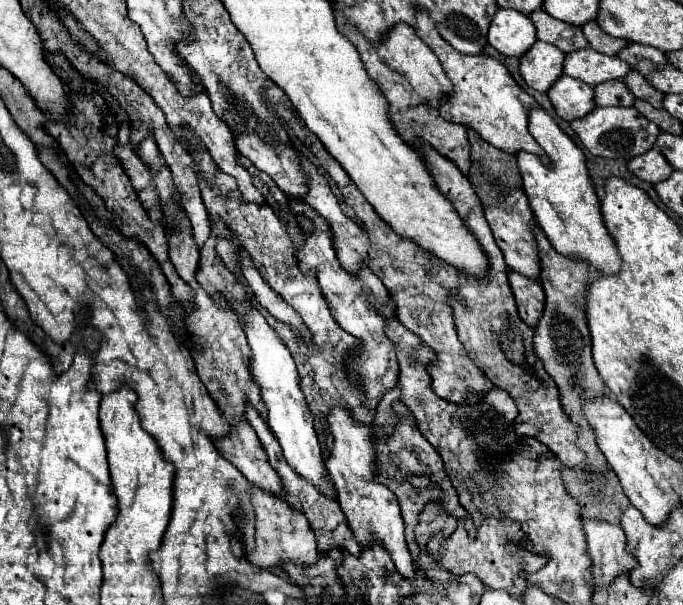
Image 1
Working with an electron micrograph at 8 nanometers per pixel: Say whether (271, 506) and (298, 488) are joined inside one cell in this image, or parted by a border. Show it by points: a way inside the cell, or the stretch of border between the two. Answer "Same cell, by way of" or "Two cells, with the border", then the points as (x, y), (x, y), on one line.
Two cells, with the border (286, 498), (294, 508), (299, 508), (309, 520), (309, 525), (315, 534), (318, 554)

